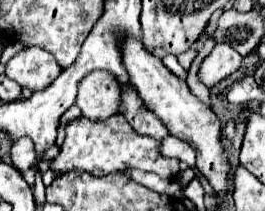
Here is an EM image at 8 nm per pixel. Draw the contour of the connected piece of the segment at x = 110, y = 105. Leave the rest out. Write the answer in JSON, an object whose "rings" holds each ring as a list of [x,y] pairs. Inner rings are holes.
{"rings":[[[91,71],[79,81],[79,93],[75,105],[89,121],[103,121],[109,115],[119,113],[119,85],[107,71]]]}

